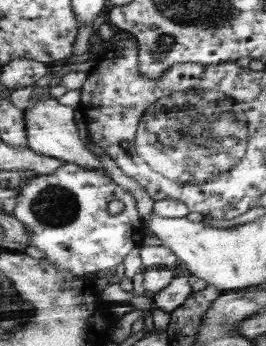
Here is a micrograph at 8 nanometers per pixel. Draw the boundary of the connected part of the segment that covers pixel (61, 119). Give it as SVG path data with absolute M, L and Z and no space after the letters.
M31 95L29 105L23 111L27 145L38 155L56 157L66 163L75 163L84 169L103 169L99 155L94 154L83 137L80 137L75 122L76 110L72 106L64 106L50 95L46 97Z

